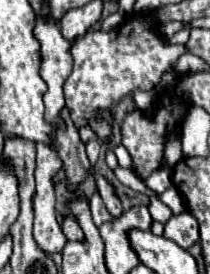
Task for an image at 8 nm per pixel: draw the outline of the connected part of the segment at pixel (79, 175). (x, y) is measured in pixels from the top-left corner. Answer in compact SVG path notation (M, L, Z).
M66 108L62 110L62 118L66 122L66 130L58 130L58 134L56 134L56 148L58 148L60 158L64 162L64 170L66 170L70 188L74 190L74 186L78 186L88 176L90 162L88 162L84 144L82 144L82 140L78 136L78 130L70 122L70 116L68 116Z

